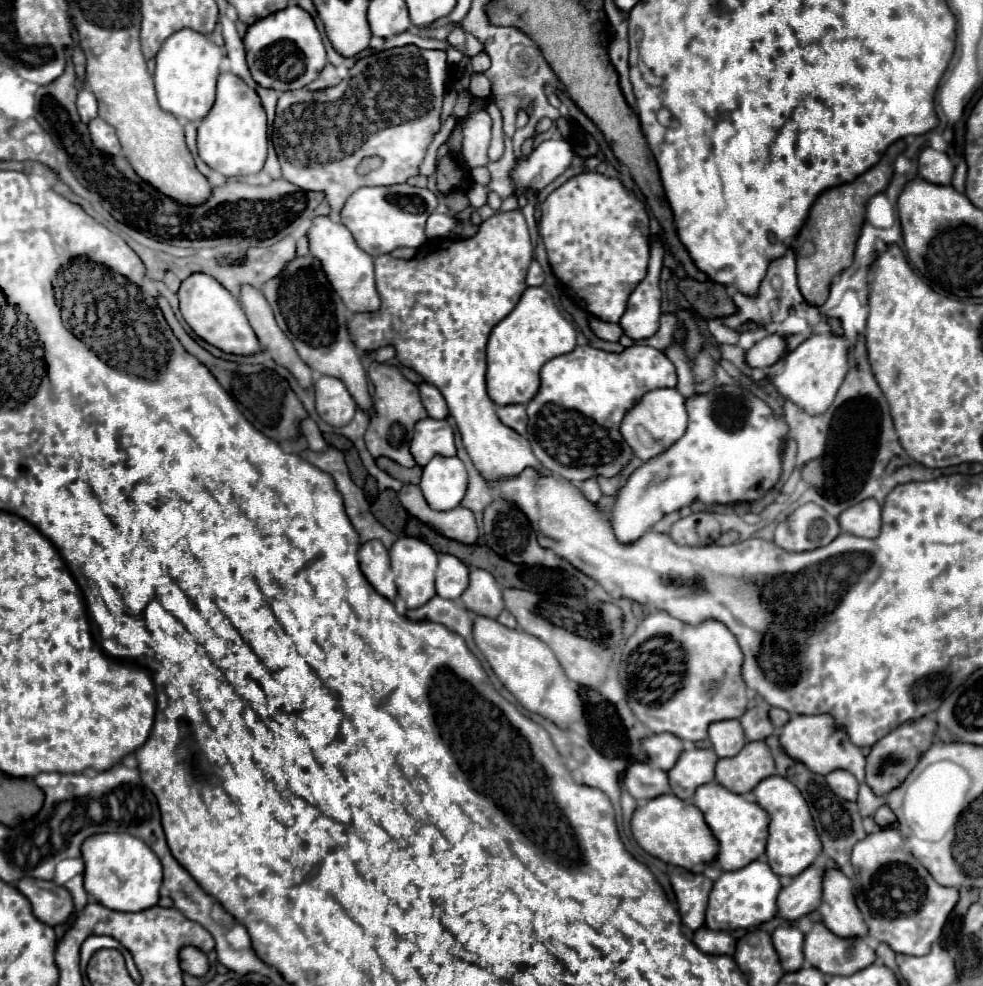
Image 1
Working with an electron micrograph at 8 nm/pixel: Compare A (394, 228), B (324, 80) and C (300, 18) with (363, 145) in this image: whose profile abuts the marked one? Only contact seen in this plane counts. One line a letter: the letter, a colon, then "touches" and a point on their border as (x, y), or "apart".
A: touches (365, 186)
B: touches (325, 87)
C: touches (293, 89)

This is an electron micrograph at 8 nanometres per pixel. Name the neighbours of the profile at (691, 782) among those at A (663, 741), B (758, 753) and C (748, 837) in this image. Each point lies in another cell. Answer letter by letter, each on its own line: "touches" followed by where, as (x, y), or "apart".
A: touches (674, 762)
B: touches (714, 769)
C: touches (698, 787)

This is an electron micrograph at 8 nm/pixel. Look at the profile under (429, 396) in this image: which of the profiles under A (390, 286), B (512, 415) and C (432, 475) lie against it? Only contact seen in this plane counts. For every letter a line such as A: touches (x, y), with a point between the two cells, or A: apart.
A: touches (440, 393)
B: apart
C: apart

